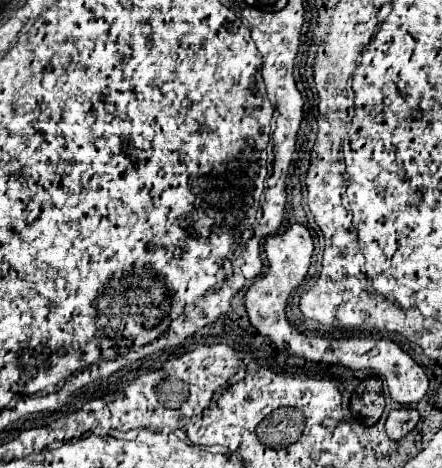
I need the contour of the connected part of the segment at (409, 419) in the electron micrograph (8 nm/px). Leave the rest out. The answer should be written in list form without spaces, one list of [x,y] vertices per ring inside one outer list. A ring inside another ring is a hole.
[[[400,408],[400,410],[390,410],[388,420],[386,420],[386,434],[392,440],[404,438],[408,432],[414,430],[418,424],[418,412],[414,408]]]

